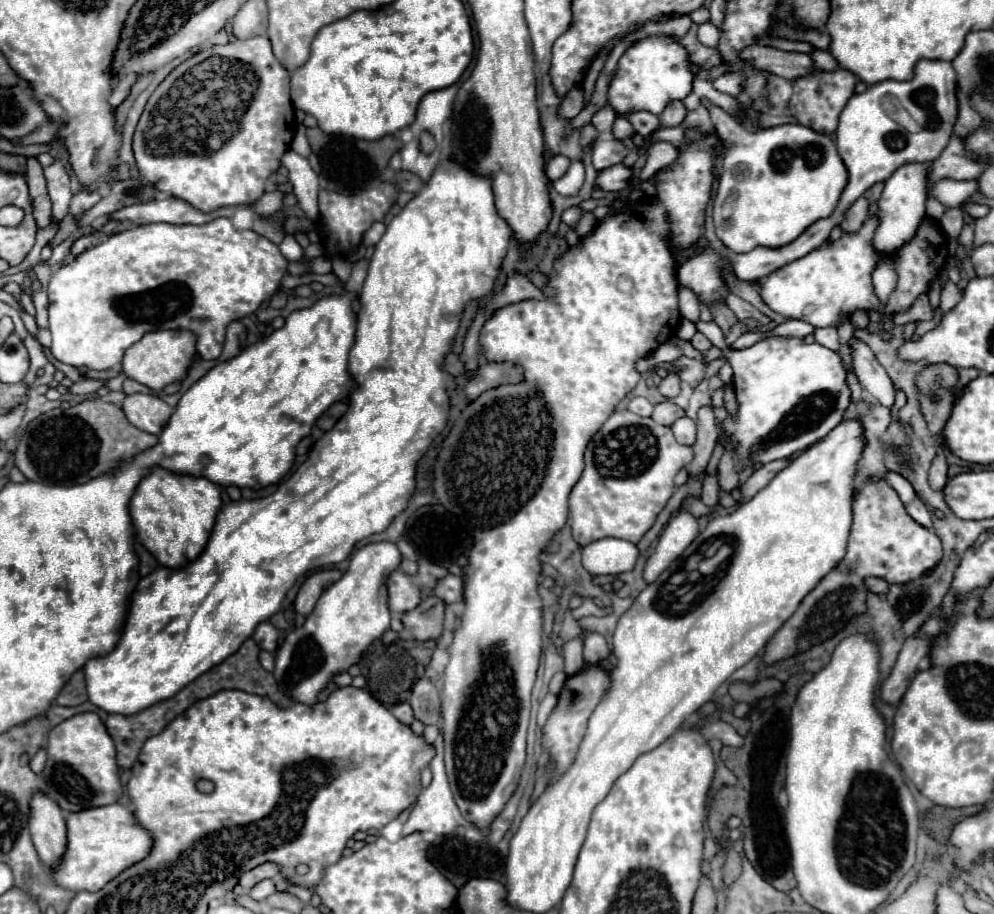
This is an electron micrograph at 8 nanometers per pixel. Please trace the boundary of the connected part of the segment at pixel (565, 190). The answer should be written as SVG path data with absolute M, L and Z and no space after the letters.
M571 161L571 167L569 171L553 181L553 189L559 193L559 195L575 195L581 185L583 185L583 179L585 179L585 169L583 169L583 163L581 161Z

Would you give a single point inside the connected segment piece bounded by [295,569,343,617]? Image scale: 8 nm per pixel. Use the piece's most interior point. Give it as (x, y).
(313, 586)

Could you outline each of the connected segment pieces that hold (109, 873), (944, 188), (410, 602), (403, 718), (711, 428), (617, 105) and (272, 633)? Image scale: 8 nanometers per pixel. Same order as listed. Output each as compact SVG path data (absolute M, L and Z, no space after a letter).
M113 803L101 809L85 809L67 817L67 851L53 871L53 881L71 891L99 891L119 873L143 861L153 847L153 835L141 827L135 813Z
M943 179L937 181L931 187L931 193L945 205L945 207L957 207L961 203L965 203L969 199L969 195L973 195L977 189L977 181L951 181L951 179Z
M397 569L387 577L387 597L391 613L405 613L419 605L421 591L417 585L413 585L409 575Z
M399 703L399 705L393 705L391 707L391 713L403 723L403 725L411 725L413 723L413 711L407 703Z
M705 405L699 409L699 417L697 417L697 443L693 445L695 459L687 467L689 475L697 475L697 473L705 471L709 457L713 453L713 447L717 443L717 437L719 437L719 425L715 421L713 407Z
M649 37L629 47L619 59L619 69L609 85L609 105L617 111L617 115L639 109L659 115L669 101L687 97L691 83L693 73L689 71L689 57L683 45L667 37Z
M267 621L259 623L253 633L253 639L257 641L257 645L269 653L275 653L279 648L279 638L279 631Z

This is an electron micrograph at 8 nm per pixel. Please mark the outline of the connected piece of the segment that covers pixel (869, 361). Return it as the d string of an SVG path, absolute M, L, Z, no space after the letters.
M855 337L849 341L849 347L853 355L853 371L857 379L861 381L863 389L867 389L881 405L893 407L895 389L889 375L879 365L875 353L863 341L857 341Z

